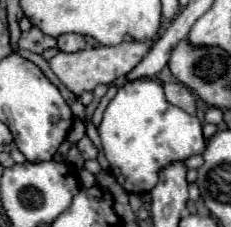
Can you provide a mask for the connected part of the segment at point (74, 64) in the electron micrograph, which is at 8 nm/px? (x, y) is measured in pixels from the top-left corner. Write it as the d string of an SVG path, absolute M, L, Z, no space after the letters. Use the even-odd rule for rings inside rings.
M124 41L114 47L104 47L104 45L88 47L78 53L62 53L60 51L56 57L50 59L50 67L74 95L80 95L84 91L92 91L100 83L110 85L118 77L124 77L130 69L134 69L138 65L138 61L142 61L142 57L148 53L152 43L154 41Z

